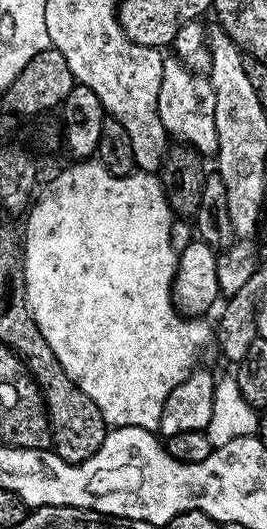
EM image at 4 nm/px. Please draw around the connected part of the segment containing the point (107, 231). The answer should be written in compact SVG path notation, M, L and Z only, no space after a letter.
M77 160L69 165L73 166L59 171L45 187L44 185L40 187L32 203L33 211L25 222L25 234L23 230L25 299L39 332L43 332L43 340L51 344L51 352L55 352L59 364L65 370L65 375L72 378L80 390L87 392L91 400L95 400L95 408L99 408L106 427L138 426L144 430L156 431L167 396L198 365L197 357L200 356L201 349L209 340L211 342L211 326L209 330L208 324L200 317L186 317L174 305L173 279L176 276L179 255L178 250L171 244L171 224L175 221L175 215L169 209L165 190L156 173L134 172L125 178L117 178L96 160Z

